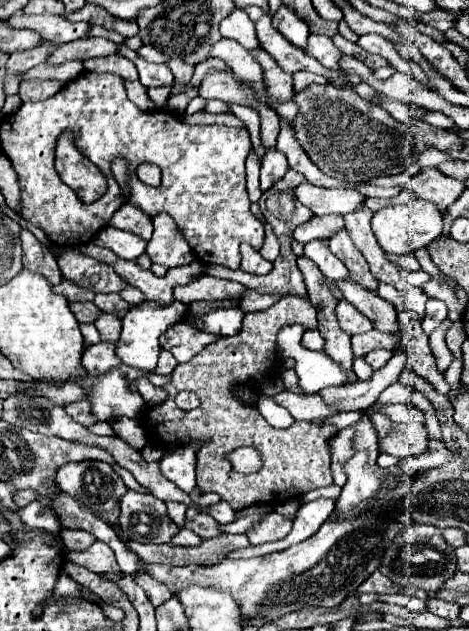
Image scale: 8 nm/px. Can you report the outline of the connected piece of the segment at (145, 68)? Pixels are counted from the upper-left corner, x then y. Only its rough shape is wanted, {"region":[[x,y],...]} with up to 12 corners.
{"region":[[135,51],[127,53],[137,65],[139,81],[145,87],[173,83],[167,65],[147,63]]}

